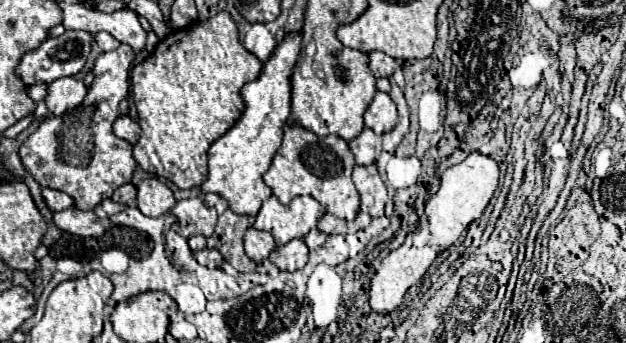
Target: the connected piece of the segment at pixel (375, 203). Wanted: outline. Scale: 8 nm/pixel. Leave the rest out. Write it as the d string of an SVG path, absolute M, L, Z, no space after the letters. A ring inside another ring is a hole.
M356 165L352 179L360 193L360 209L372 217L380 217L386 205L386 185L378 175L376 165Z

